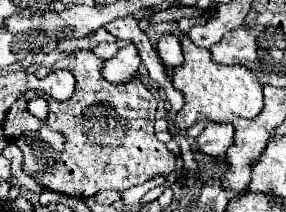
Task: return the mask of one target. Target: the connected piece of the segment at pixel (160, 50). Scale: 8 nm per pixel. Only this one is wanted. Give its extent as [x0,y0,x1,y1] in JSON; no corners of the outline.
[157,34,183,70]

